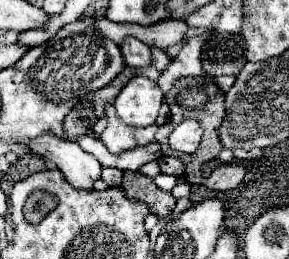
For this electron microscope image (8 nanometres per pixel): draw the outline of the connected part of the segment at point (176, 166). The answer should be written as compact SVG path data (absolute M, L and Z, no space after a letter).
M162 155L162 157L158 159L158 165L160 165L162 173L184 177L184 163L180 161L180 157L174 157L174 155Z

